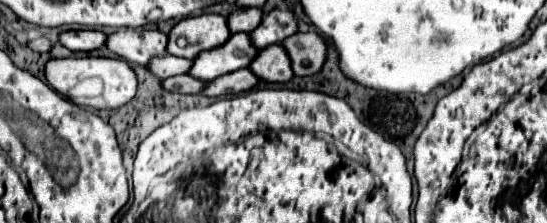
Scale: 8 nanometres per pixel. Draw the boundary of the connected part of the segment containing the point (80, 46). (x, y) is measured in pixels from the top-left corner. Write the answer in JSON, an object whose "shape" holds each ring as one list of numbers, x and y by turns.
{"shape":[[67,30,59,34,59,44,73,52,89,52,101,48,105,42,105,34,97,30]]}

